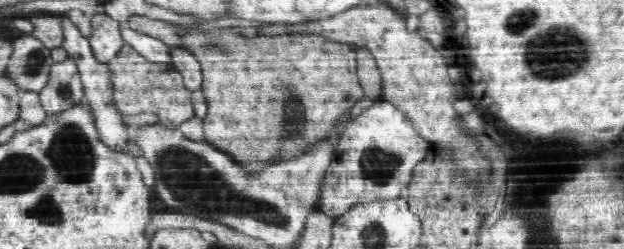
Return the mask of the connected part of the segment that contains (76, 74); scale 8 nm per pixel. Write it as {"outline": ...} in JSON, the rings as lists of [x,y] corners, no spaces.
{"outline":[[[73,59],[51,63],[47,83],[40,89],[40,102],[49,114],[75,109],[84,103],[80,71]]]}

